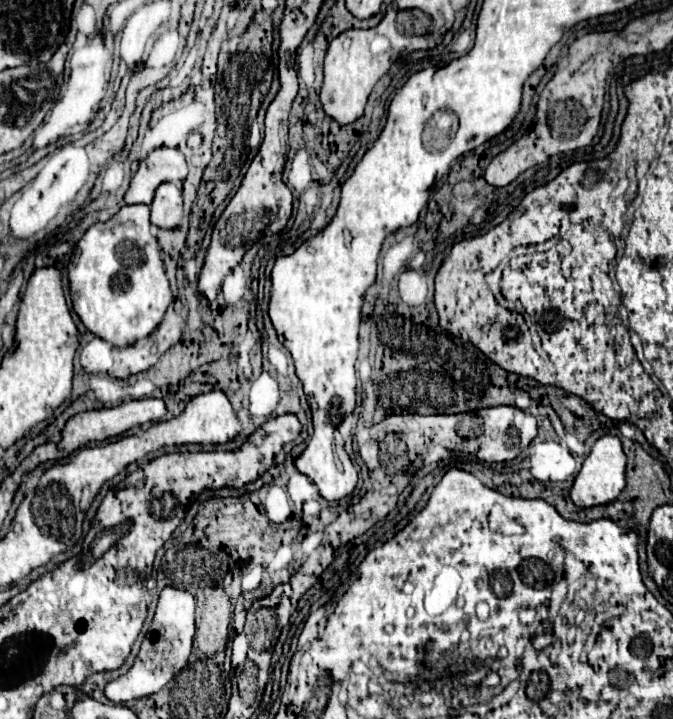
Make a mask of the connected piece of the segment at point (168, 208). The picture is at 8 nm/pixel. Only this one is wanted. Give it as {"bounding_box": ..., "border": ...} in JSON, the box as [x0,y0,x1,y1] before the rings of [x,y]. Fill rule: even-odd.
{"bounding_box":[150,184,184,228],"border":[[[162,184],[156,190],[154,202],[150,204],[150,222],[158,228],[178,228],[182,224],[184,216],[184,202],[182,202],[182,190],[178,184]]]}

